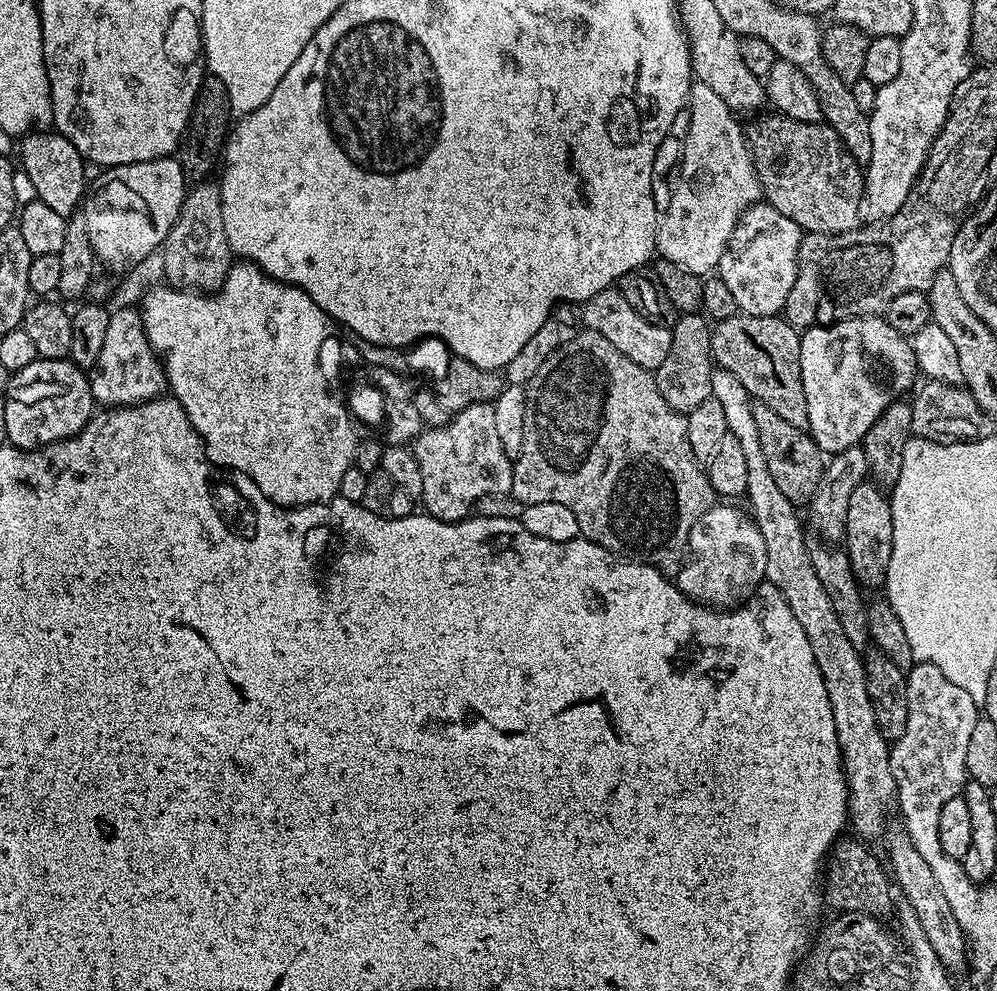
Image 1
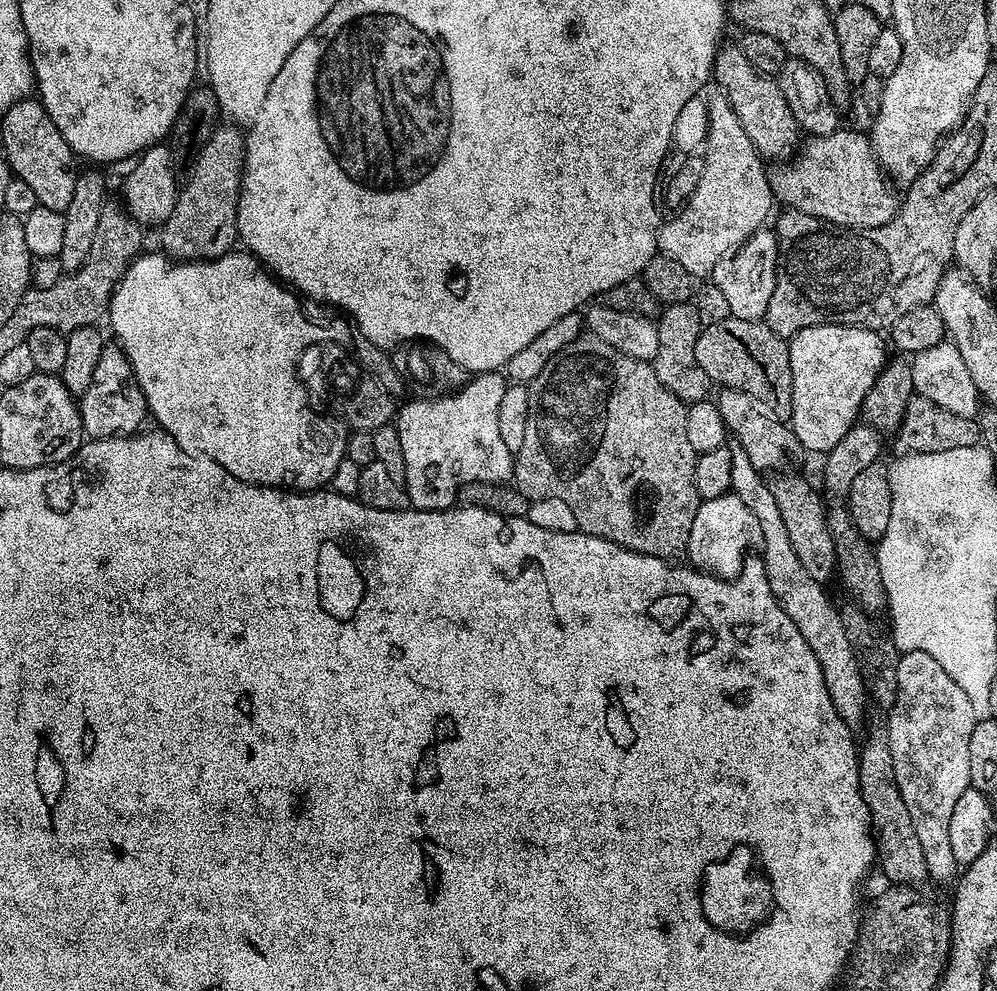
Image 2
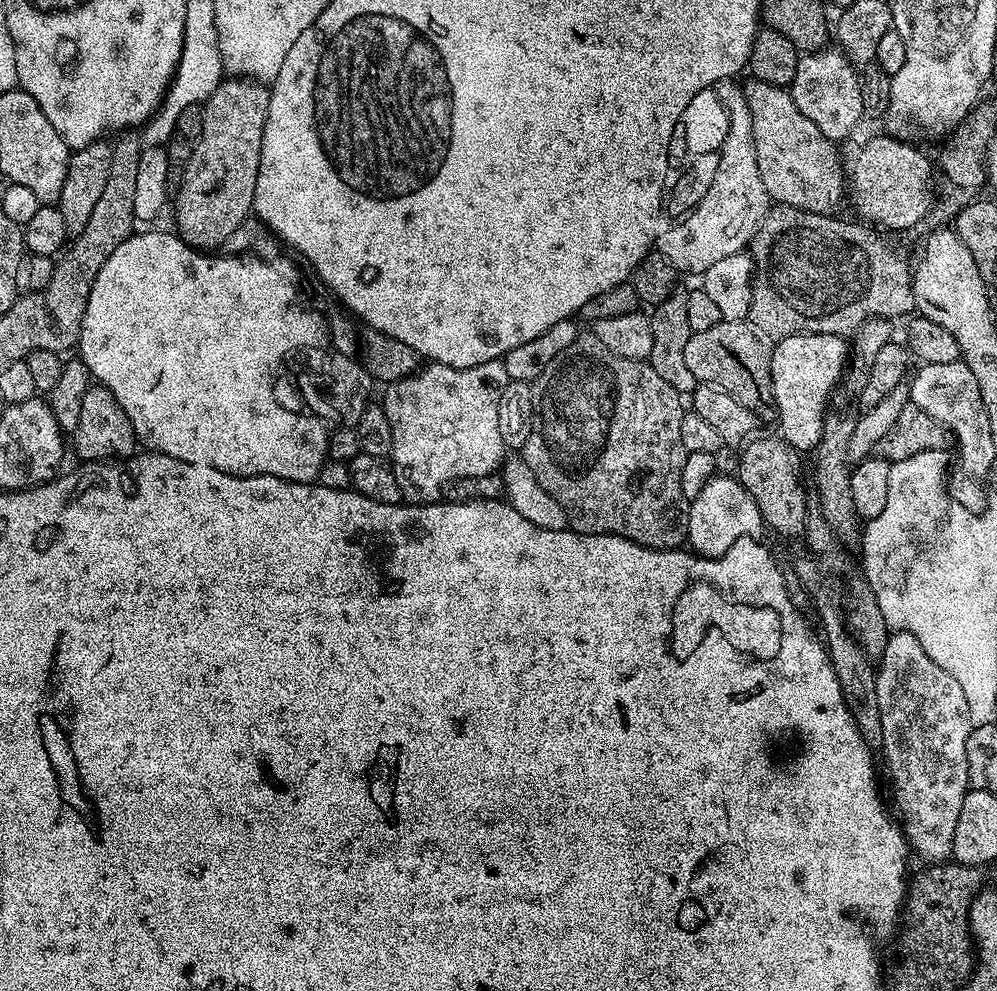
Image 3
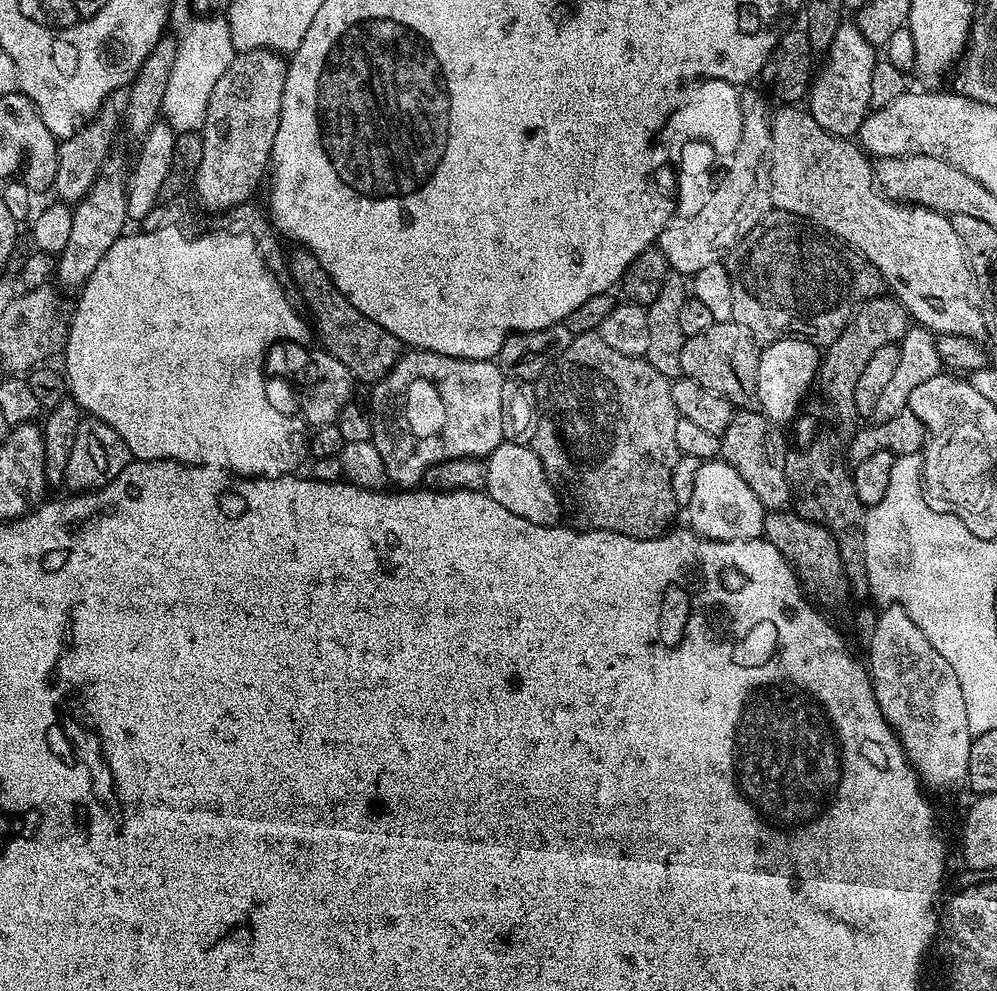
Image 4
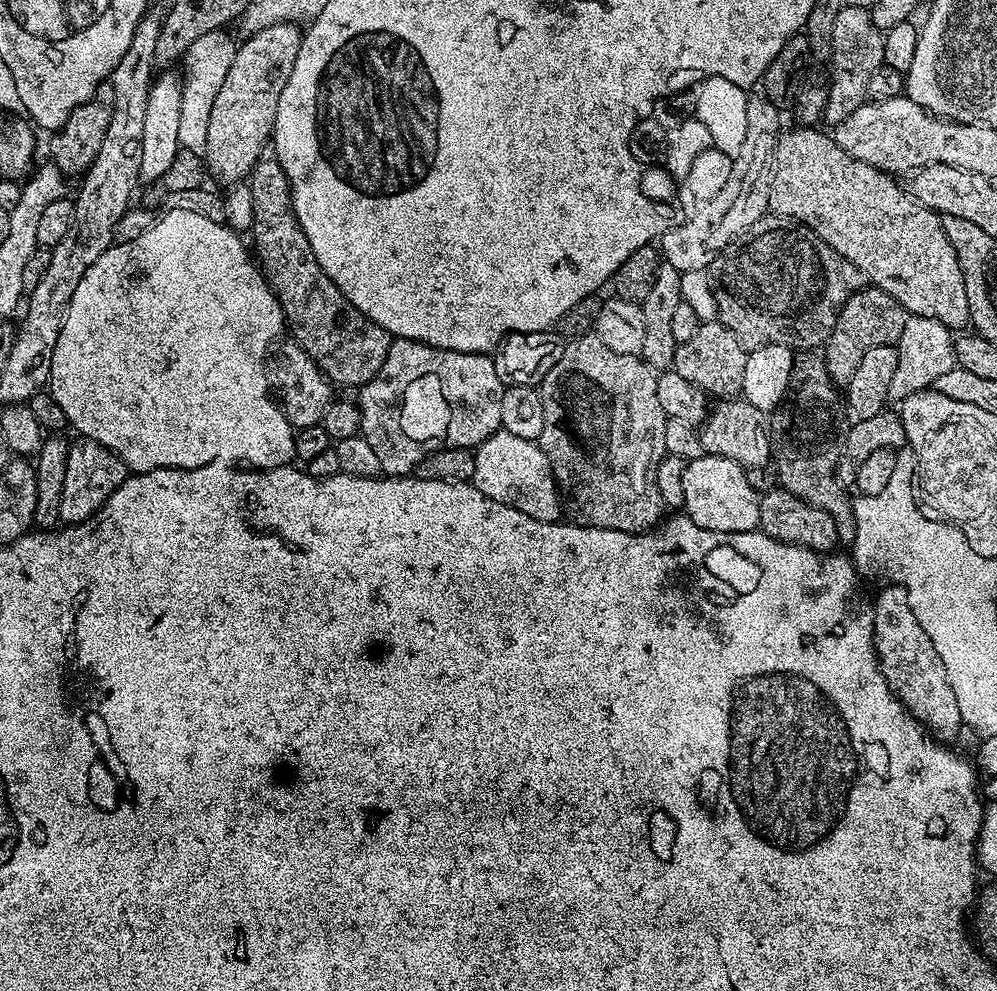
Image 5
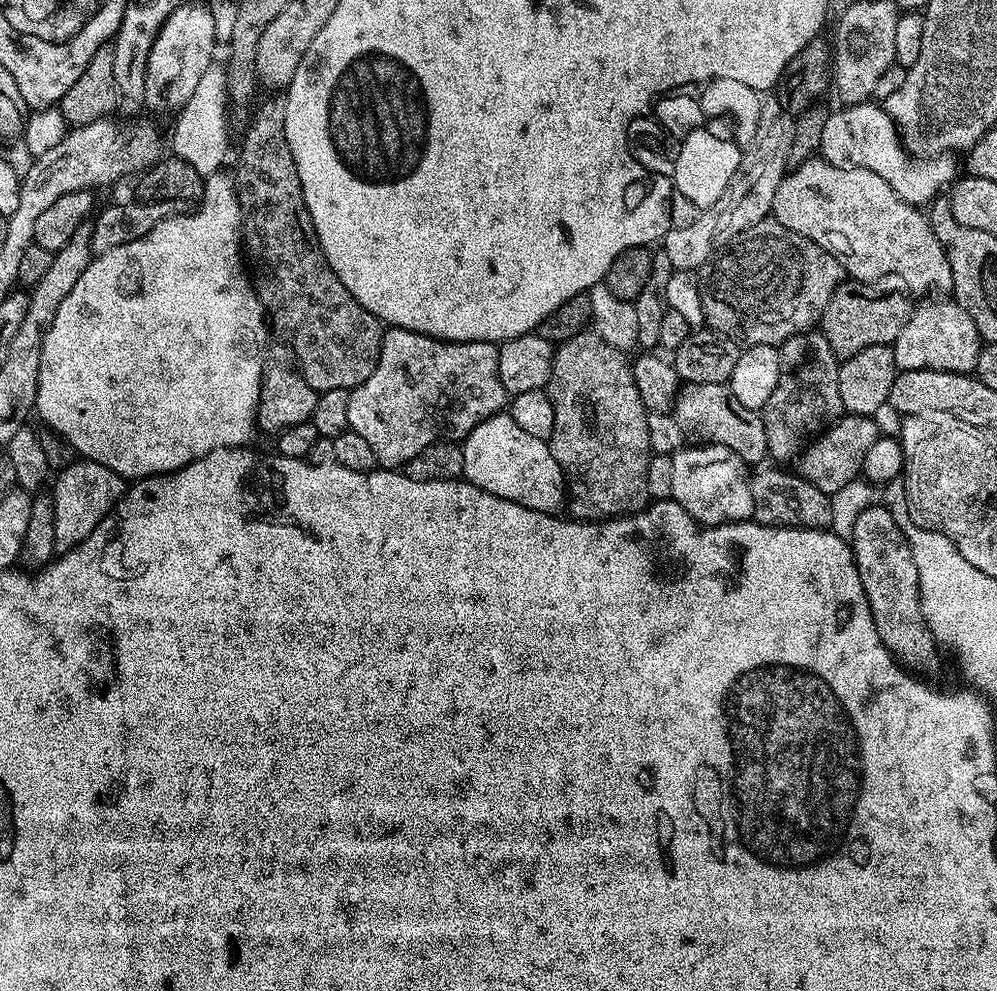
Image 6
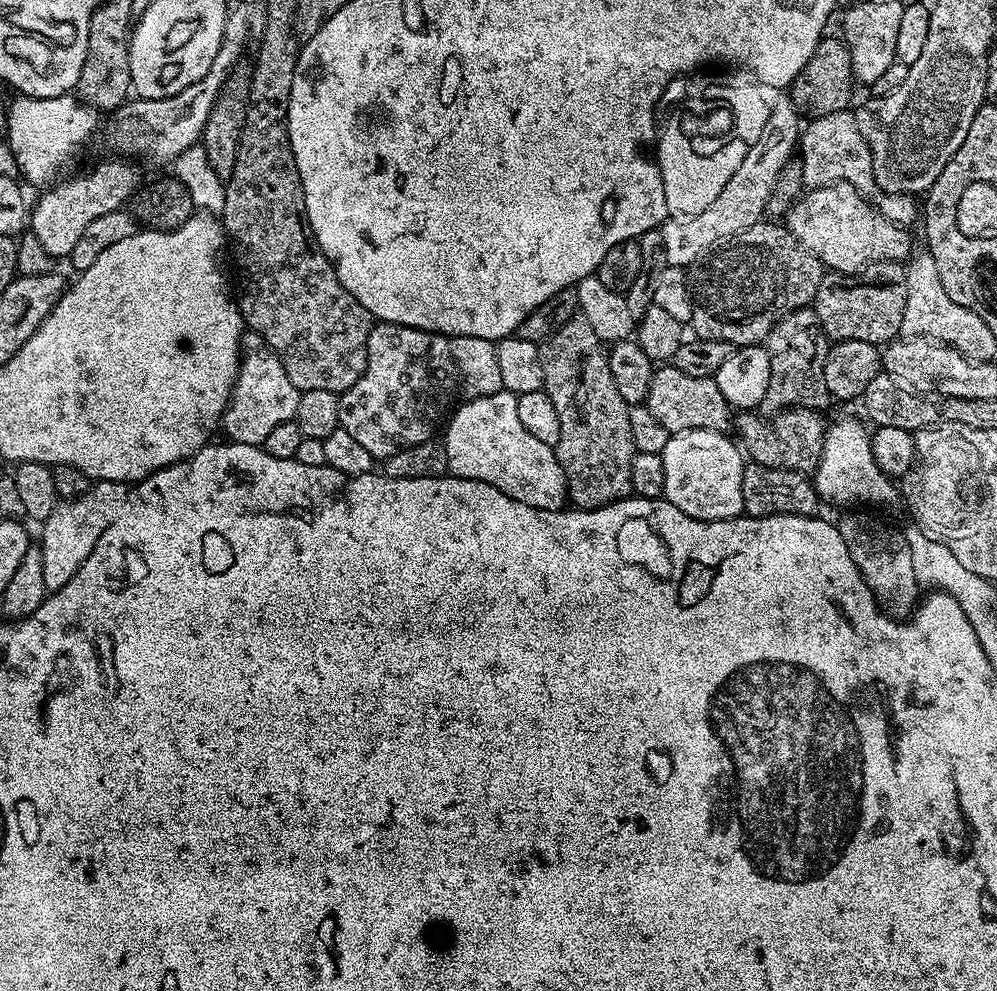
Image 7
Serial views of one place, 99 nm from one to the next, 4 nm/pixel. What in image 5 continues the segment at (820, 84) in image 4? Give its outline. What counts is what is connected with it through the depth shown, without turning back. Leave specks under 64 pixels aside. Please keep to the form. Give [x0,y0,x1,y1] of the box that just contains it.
[823,6,884,126]

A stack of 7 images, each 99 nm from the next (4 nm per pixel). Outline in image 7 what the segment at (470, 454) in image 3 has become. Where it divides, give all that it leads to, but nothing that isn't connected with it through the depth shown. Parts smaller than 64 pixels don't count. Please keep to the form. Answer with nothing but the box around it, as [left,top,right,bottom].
[339,322,502,458]

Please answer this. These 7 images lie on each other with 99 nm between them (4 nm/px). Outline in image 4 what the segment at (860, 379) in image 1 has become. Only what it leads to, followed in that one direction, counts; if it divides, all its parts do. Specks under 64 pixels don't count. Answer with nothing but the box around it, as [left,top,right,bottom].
[756,338,821,426]

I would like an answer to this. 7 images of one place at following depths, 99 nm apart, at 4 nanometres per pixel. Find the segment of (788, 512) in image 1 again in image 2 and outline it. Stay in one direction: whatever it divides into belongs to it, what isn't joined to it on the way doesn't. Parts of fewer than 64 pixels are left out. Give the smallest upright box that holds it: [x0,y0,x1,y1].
[731,443,870,726]

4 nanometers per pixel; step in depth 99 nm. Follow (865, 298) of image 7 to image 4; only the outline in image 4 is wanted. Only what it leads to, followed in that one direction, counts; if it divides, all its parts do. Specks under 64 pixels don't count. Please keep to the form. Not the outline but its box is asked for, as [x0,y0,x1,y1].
[818,294,909,438]

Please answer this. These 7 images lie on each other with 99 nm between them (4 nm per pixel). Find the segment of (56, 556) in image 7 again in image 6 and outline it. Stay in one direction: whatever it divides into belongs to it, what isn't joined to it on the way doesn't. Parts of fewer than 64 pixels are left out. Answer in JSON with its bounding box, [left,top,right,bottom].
[50,458,126,550]

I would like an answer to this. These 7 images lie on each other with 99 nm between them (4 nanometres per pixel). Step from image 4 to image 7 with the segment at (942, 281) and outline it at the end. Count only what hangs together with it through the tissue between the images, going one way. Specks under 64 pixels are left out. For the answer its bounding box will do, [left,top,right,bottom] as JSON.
[786,182,913,274]

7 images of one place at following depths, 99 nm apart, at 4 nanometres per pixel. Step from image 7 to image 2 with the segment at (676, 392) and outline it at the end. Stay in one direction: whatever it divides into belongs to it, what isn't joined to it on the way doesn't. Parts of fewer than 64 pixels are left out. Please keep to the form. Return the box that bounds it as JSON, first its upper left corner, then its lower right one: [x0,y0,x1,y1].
[771,476,837,585]

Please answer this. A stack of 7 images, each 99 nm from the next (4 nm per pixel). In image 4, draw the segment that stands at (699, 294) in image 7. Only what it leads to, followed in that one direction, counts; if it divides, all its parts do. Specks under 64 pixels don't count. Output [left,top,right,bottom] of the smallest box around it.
[730,214,882,346]

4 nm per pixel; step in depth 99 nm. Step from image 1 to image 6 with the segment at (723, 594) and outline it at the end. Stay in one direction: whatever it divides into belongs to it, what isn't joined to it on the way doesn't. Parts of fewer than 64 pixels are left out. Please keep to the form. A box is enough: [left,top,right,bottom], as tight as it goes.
[671,444,754,524]

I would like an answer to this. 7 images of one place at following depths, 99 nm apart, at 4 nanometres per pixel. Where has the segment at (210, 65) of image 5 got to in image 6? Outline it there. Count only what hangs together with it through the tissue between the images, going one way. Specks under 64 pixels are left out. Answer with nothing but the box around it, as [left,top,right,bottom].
[171,66,229,178]

